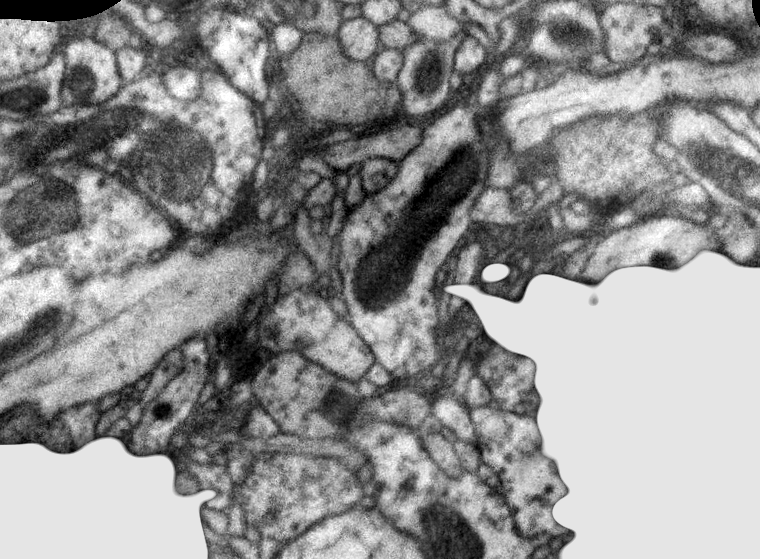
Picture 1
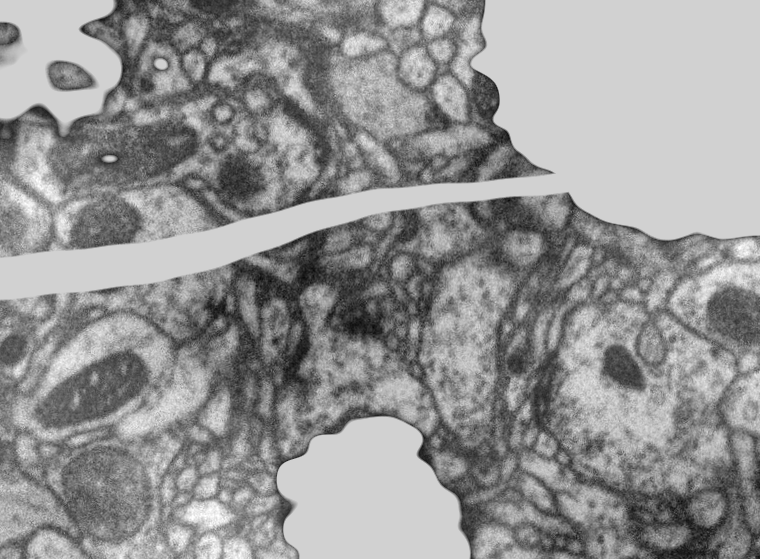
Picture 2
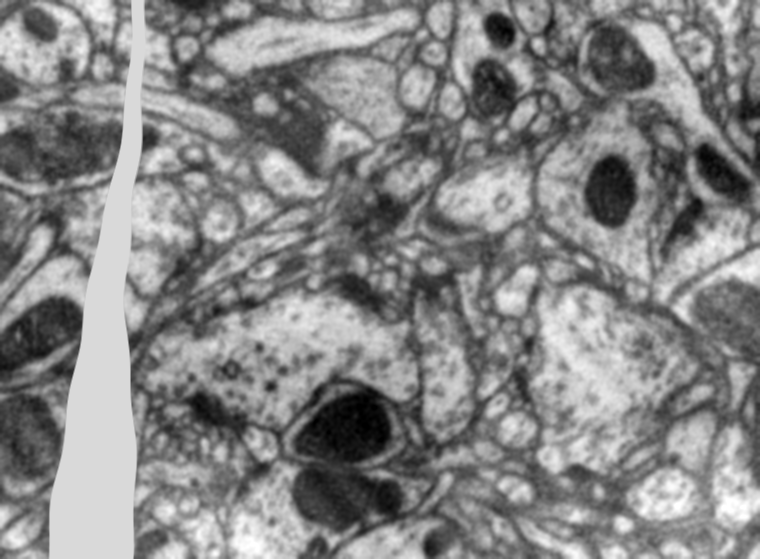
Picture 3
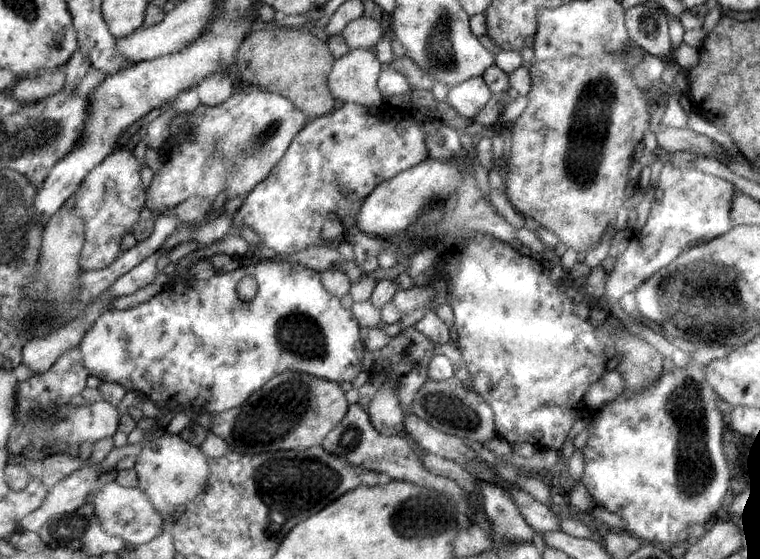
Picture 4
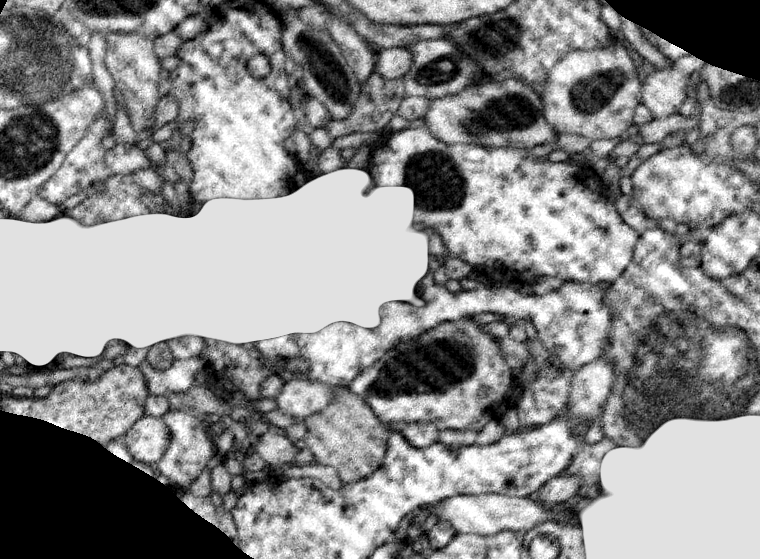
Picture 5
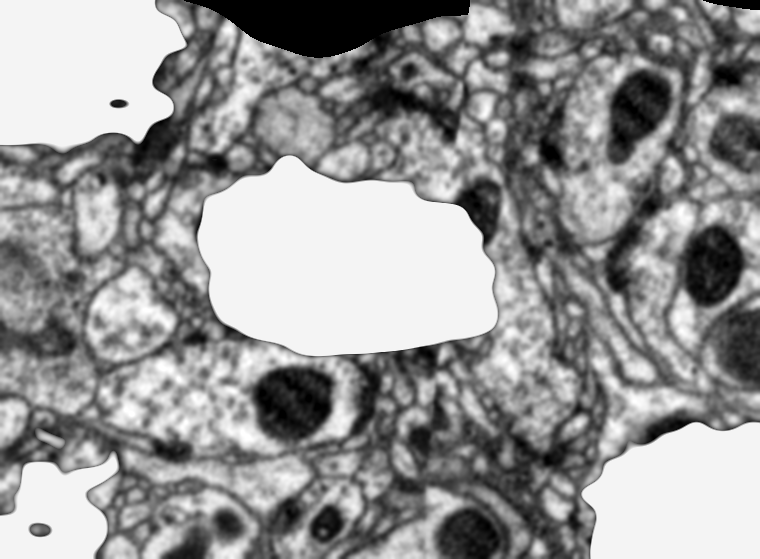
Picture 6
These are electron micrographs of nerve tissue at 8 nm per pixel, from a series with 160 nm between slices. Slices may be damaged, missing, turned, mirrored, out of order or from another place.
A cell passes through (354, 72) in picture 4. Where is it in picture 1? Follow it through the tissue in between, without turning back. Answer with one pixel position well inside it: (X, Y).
(358, 38)

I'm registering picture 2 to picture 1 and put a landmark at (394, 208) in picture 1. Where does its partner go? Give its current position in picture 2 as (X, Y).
(463, 256)

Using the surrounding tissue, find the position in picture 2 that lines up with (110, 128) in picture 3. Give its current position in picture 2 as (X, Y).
(146, 136)

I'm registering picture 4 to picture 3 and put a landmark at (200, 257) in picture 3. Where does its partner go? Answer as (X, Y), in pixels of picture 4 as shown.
(155, 235)

